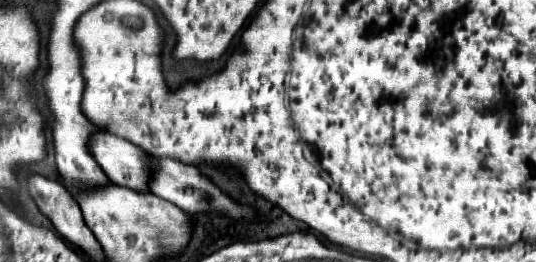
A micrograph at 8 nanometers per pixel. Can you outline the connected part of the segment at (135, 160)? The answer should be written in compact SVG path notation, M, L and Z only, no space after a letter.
M103 129L89 137L89 153L93 153L93 159L109 181L137 191L147 191L149 167L145 165L145 155L141 151L143 149L137 145Z

